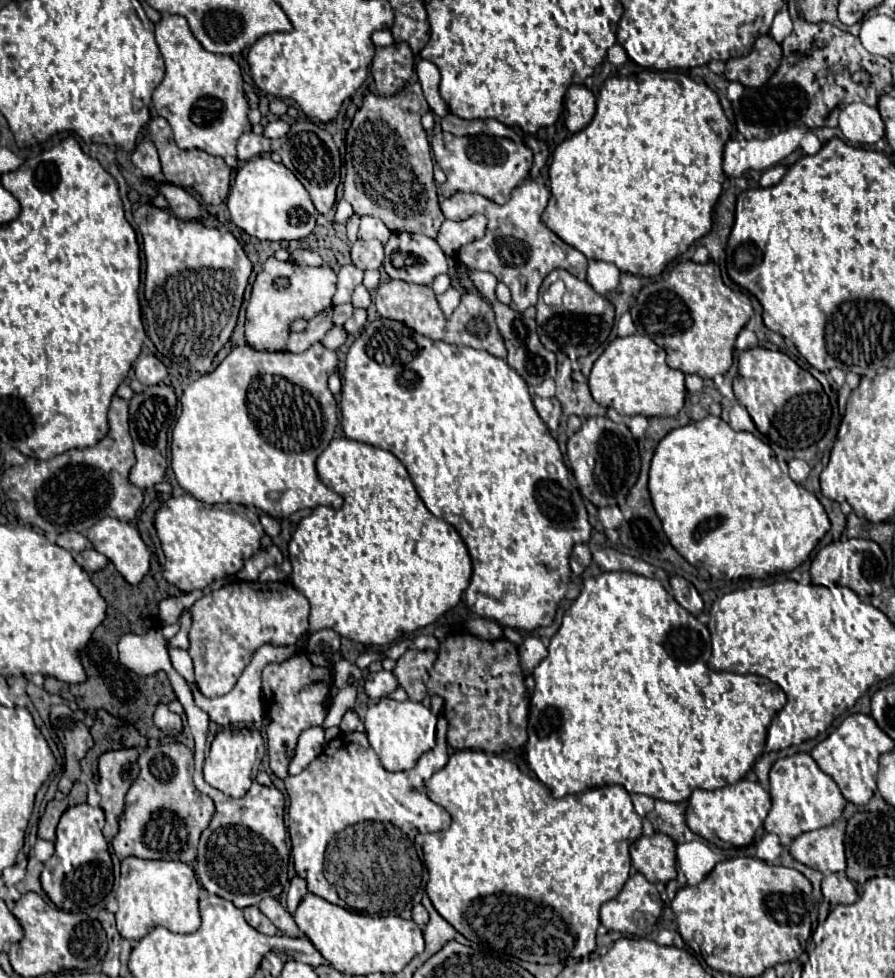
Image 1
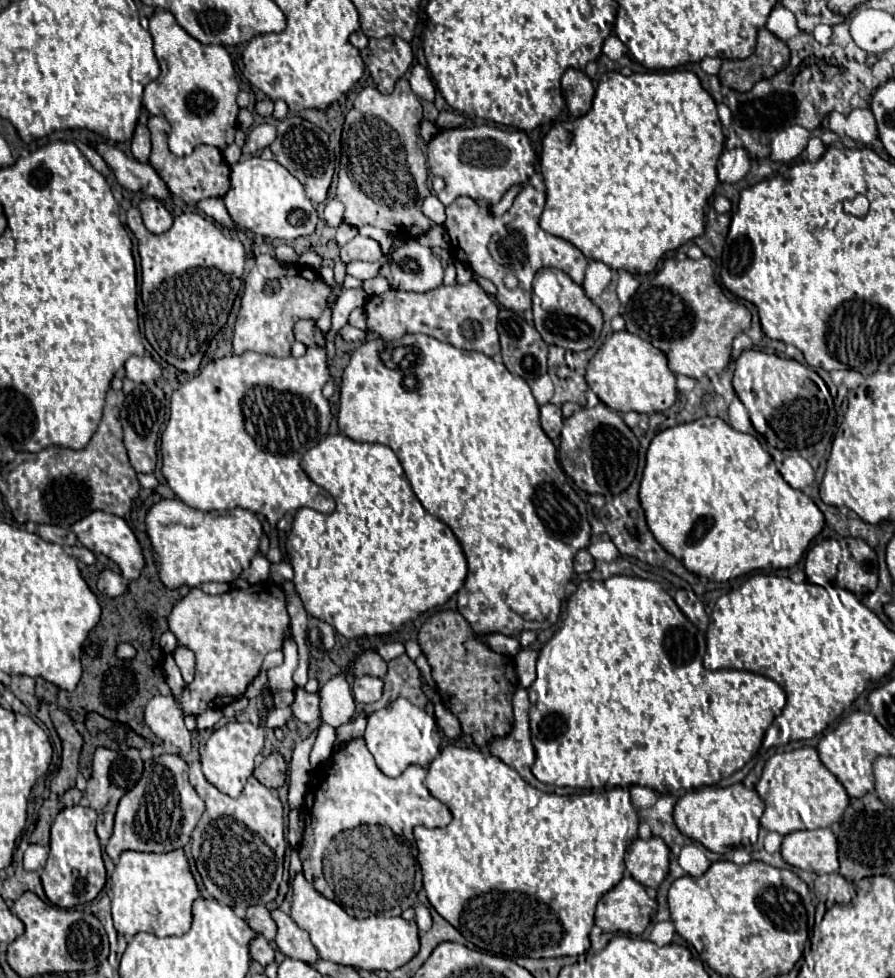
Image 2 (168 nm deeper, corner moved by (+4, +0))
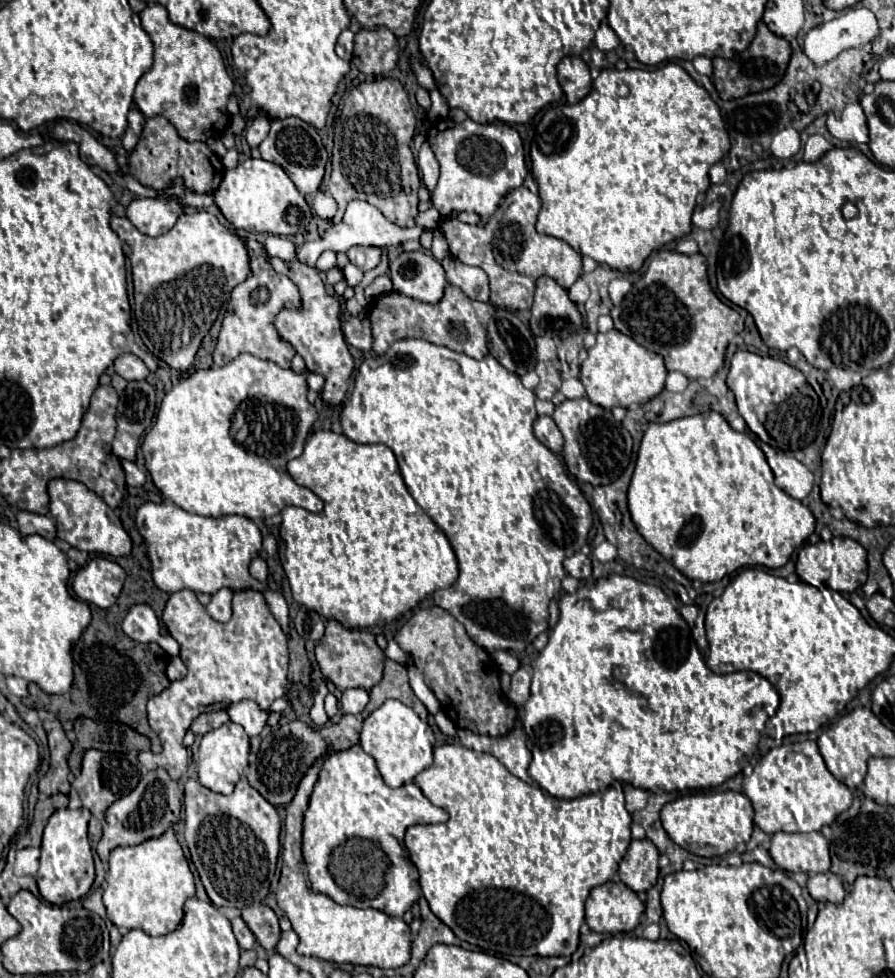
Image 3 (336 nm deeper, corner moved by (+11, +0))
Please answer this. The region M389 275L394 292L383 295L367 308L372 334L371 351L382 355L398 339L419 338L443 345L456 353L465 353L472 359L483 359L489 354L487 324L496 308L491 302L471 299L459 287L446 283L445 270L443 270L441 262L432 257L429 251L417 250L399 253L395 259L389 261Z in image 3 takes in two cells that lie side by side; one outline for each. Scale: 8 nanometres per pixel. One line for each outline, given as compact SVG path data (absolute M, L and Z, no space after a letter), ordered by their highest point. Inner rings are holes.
M424 250L403 251L390 259L389 275L394 292L425 303L439 302L448 285L441 262Z
M451 284L445 286L442 299L435 304L417 301L399 292L388 293L367 308L372 334L371 351L382 355L398 339L419 338L443 345L456 353L465 353L472 359L483 359L489 354L487 324L495 311L491 302L471 299Z

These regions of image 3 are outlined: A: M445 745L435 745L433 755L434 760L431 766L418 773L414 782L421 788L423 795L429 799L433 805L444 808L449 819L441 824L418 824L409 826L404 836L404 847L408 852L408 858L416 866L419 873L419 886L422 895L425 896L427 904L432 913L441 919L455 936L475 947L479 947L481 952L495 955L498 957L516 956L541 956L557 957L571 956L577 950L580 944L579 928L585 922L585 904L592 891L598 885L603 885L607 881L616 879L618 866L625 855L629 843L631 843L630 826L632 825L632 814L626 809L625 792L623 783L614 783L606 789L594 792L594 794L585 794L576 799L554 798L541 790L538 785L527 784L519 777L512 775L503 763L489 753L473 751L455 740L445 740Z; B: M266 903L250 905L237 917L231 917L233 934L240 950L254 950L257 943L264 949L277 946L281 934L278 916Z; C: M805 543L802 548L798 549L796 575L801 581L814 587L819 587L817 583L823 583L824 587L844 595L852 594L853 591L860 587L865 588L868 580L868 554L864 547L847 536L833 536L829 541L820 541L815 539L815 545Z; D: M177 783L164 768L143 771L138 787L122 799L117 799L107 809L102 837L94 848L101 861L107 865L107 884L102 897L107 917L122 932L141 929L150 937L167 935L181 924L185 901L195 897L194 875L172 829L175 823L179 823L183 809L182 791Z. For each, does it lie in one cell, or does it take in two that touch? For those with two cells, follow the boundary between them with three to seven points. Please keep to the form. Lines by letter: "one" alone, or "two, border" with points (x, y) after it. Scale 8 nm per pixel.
A: one
B: two, border (240, 914), (248, 928), (257, 942)
C: one
D: two, border (171, 828), (156, 838), (117, 846), (109, 854), (107, 864)

